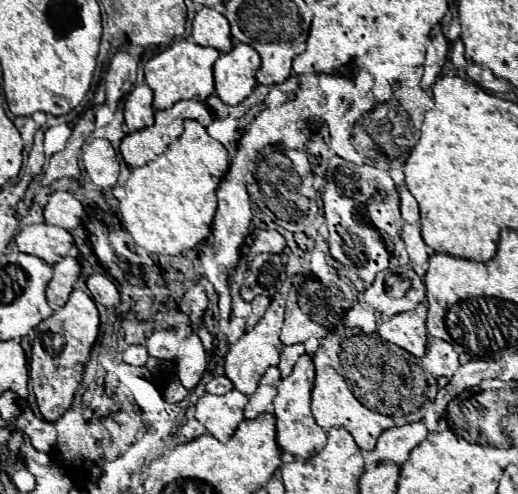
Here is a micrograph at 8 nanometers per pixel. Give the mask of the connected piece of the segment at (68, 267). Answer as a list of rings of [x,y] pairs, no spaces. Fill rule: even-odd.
[[[62,256],[54,266],[52,266],[52,278],[46,284],[46,290],[54,290],[58,304],[66,300],[66,294],[70,290],[70,284],[74,280],[74,272],[78,276],[78,262],[74,256]]]

